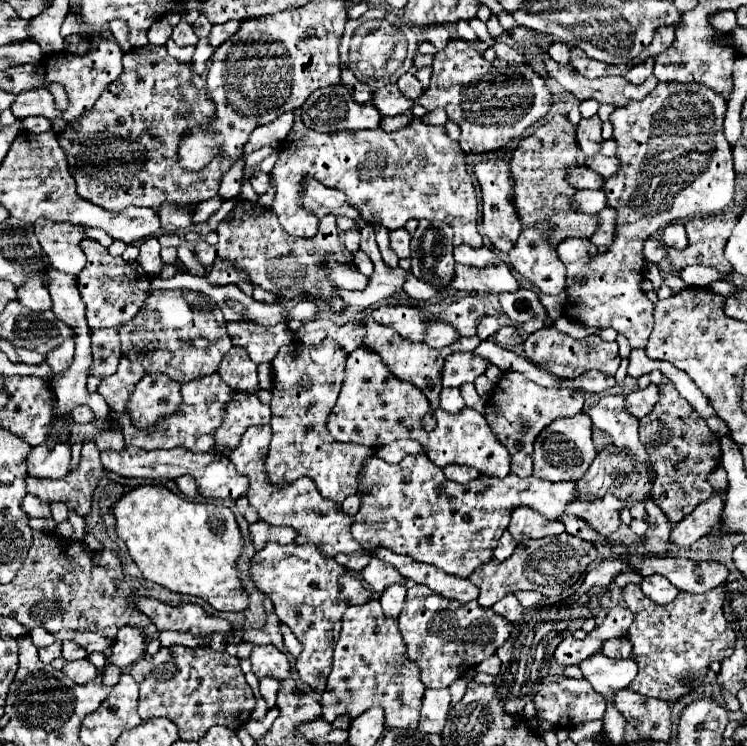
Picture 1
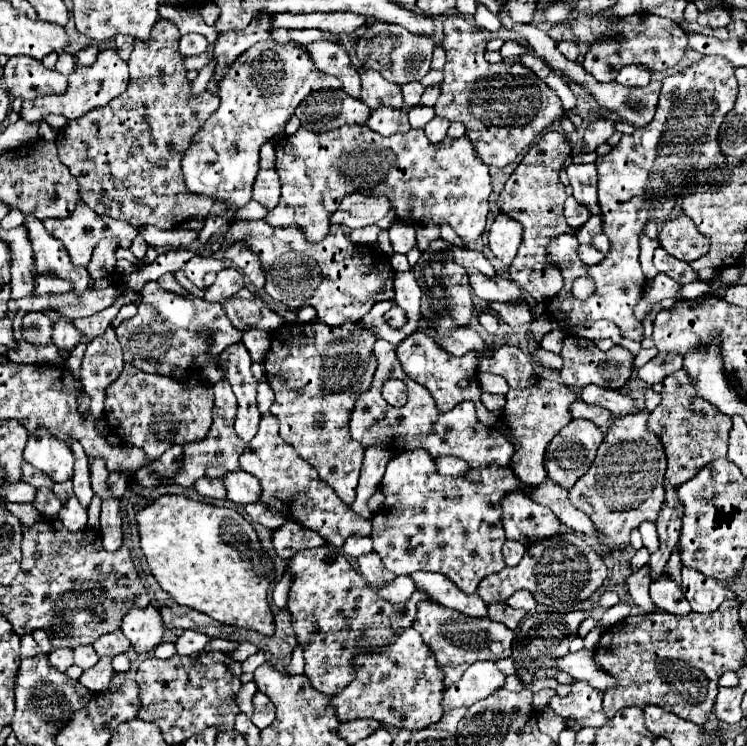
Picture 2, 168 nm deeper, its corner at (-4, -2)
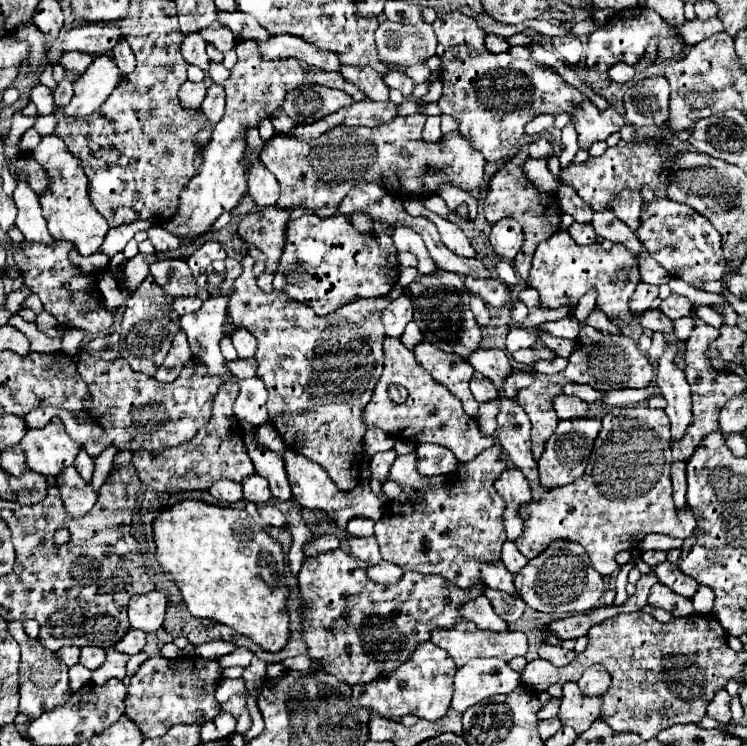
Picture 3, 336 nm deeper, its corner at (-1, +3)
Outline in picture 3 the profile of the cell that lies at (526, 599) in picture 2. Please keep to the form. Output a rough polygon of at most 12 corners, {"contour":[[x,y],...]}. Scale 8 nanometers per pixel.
{"contour":[[482,565],[482,581],[488,587],[518,595],[504,565]]}

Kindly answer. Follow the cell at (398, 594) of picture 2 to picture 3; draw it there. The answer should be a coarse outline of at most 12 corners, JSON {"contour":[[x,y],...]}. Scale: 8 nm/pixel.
{"contour":[[388,561],[368,567],[366,573],[378,585],[394,585],[404,571]]}

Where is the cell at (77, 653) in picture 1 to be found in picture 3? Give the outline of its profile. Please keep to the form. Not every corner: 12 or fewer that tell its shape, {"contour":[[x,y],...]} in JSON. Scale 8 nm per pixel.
{"contour":[[82,647],[80,663],[98,669],[106,659],[100,647]]}

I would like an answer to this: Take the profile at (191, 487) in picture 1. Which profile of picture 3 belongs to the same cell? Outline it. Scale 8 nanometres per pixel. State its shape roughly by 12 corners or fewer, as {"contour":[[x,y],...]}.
{"contour":[[216,481],[208,491],[222,503],[242,501],[242,485]]}

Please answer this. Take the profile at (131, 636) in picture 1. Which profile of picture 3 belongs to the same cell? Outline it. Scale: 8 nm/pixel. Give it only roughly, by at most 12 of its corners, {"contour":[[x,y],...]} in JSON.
{"contour":[[162,591],[134,595],[128,605],[132,629],[154,633],[164,623]]}

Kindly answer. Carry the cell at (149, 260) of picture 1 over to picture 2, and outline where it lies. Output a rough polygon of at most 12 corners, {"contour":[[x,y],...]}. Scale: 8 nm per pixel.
{"contour":[[173,274],[159,278],[165,290],[179,294],[185,288],[175,280]]}

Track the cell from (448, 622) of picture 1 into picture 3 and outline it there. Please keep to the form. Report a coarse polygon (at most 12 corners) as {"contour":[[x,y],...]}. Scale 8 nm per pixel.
{"contour":[[462,619],[430,641],[456,667],[474,657],[510,661],[528,651],[524,633],[480,631]]}

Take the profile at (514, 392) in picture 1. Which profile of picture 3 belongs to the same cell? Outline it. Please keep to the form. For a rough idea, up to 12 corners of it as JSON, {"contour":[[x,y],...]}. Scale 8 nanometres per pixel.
{"contour":[[558,383],[520,389],[514,401],[532,421],[532,455],[540,459],[558,425]]}

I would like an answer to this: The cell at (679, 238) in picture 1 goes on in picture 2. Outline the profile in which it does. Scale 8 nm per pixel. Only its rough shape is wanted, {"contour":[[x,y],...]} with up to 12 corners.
{"contour":[[685,214],[663,224],[659,244],[667,254],[693,262],[709,252]]}

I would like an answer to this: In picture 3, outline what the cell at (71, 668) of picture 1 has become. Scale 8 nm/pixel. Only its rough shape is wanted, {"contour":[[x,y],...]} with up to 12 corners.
{"contour":[[108,649],[104,665],[92,671],[96,685],[126,677],[126,653]]}

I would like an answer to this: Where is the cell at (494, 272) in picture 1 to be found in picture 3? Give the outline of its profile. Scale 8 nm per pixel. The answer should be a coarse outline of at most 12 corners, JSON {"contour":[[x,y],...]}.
{"contour":[[426,213],[452,253],[476,257],[472,243],[456,223]]}

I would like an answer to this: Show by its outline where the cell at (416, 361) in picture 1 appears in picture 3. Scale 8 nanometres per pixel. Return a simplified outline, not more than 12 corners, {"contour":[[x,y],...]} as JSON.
{"contour":[[426,341],[414,347],[422,365],[470,417],[478,401],[468,389],[472,365]]}

